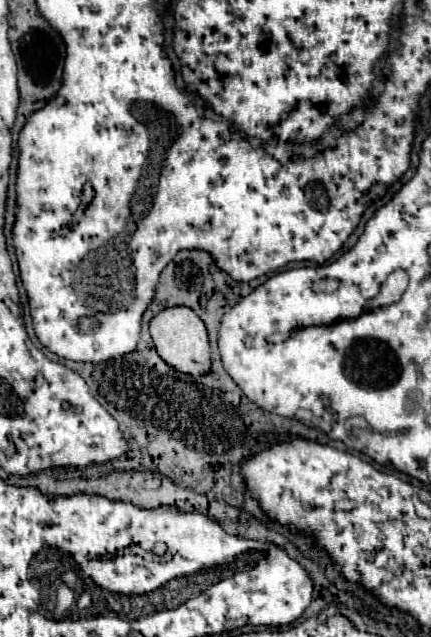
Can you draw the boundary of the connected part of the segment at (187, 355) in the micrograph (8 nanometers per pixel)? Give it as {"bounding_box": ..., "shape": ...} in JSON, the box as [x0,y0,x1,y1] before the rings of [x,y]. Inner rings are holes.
{"bounding_box":[150,306,210,374],"shape":[[[186,306],[164,308],[150,320],[150,336],[160,358],[184,374],[204,374],[210,370],[210,346],[204,322]]]}

